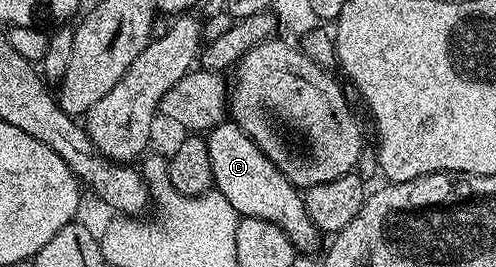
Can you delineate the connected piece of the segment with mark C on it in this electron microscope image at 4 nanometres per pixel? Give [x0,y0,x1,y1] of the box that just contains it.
[207,119,319,251]

